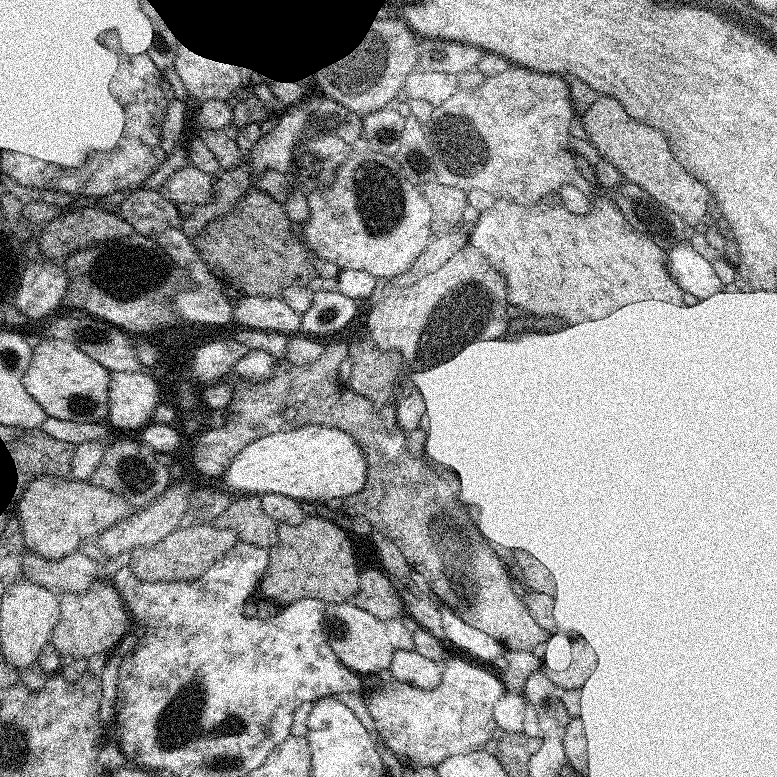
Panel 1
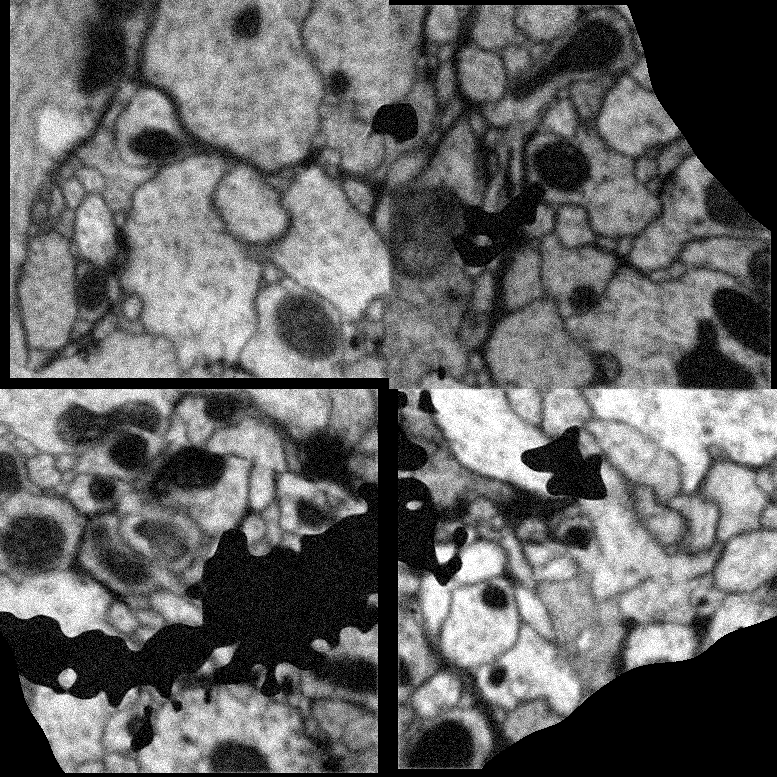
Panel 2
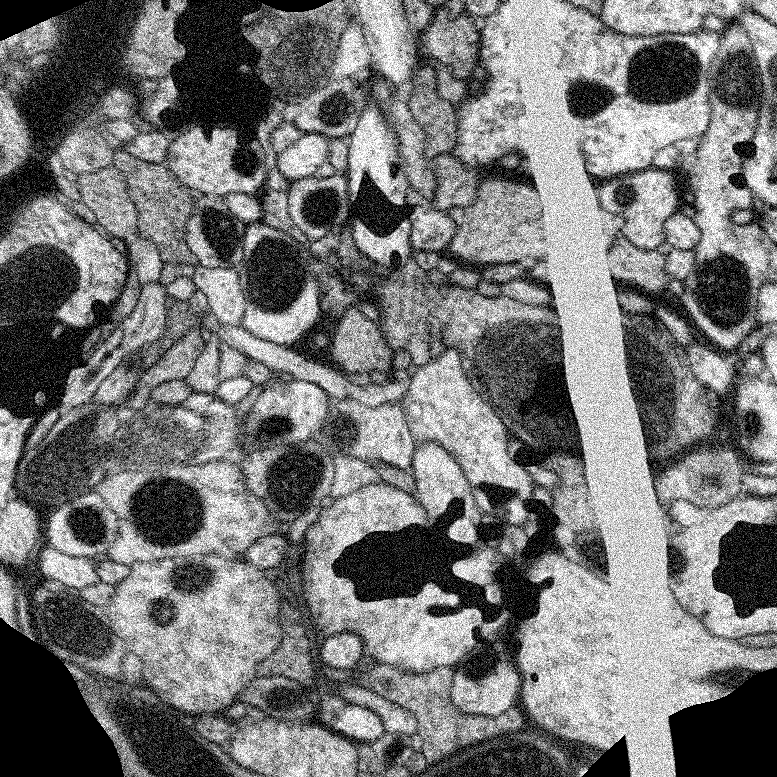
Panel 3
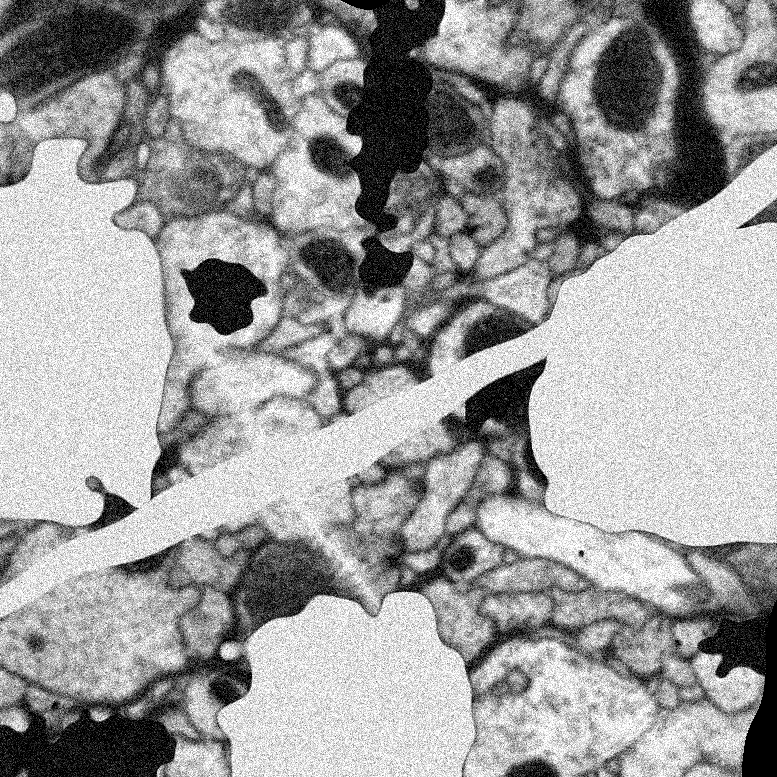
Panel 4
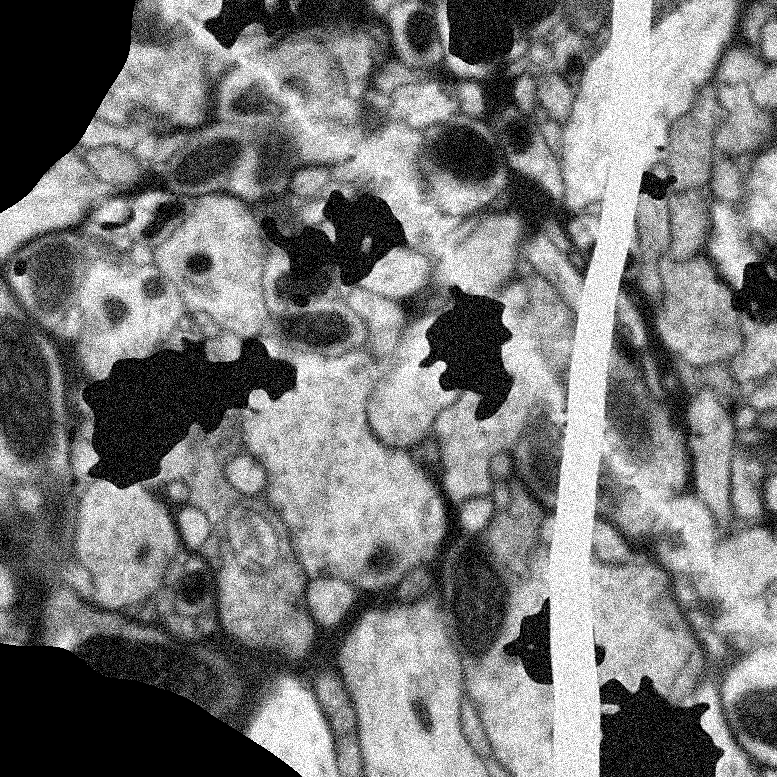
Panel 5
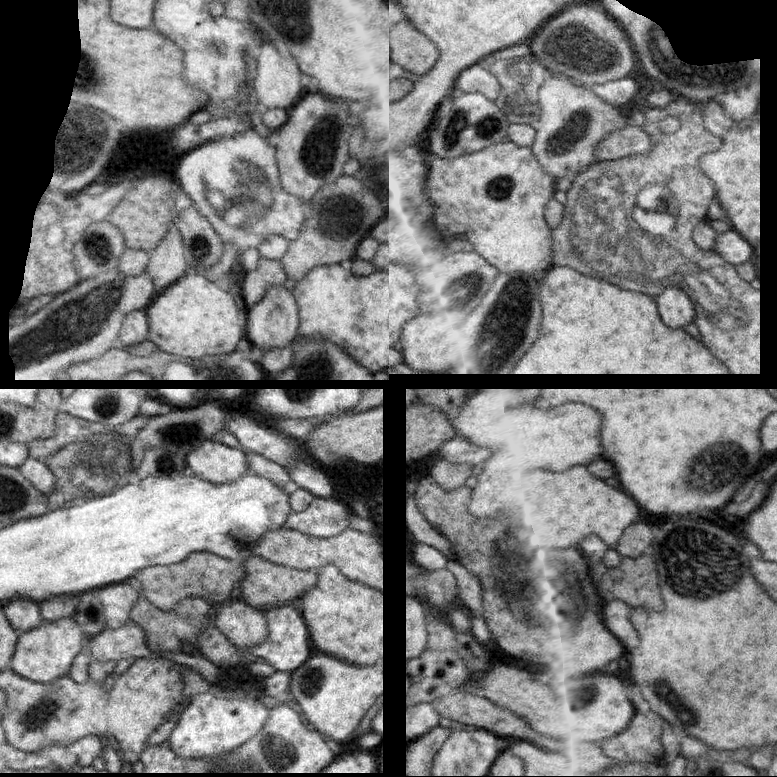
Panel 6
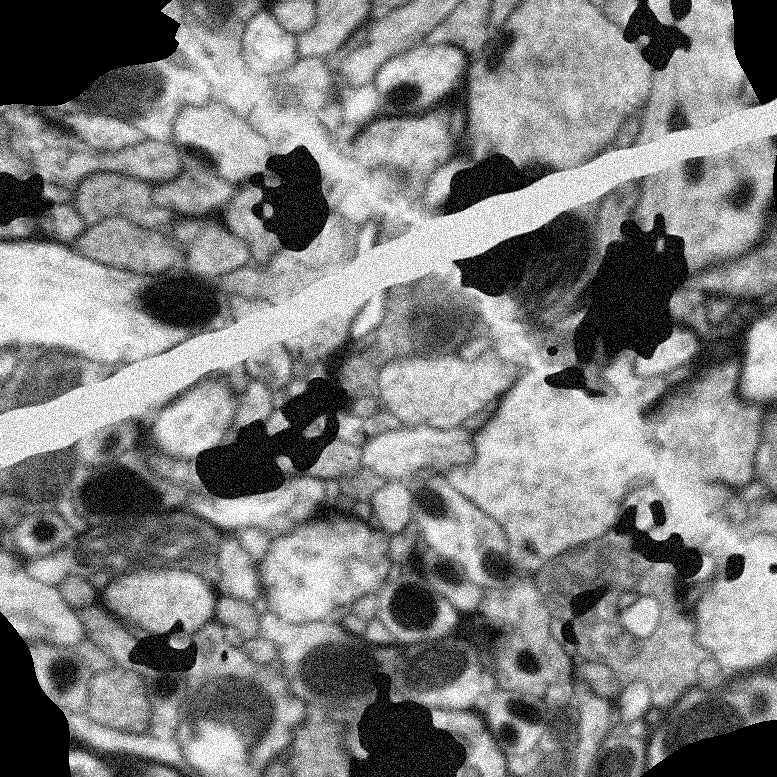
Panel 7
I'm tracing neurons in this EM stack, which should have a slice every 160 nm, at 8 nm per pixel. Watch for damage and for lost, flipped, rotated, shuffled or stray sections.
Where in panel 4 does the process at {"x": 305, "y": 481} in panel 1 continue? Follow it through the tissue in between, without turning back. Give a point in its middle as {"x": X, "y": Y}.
{"x": 617, "y": 558}

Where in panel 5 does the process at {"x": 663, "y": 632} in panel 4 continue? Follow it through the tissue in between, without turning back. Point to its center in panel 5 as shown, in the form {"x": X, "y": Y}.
{"x": 750, "y": 124}

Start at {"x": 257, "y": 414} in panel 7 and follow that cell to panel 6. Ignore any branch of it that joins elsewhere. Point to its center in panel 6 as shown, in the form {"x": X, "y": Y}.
{"x": 257, "y": 464}

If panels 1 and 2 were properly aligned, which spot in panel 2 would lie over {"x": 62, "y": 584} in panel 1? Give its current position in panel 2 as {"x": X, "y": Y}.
{"x": 696, "y": 550}

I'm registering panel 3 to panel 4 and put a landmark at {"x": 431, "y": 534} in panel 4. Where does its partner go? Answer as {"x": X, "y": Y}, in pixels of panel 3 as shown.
{"x": 426, "y": 275}

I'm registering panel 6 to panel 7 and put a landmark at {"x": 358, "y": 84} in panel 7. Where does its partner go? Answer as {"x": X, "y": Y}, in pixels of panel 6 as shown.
{"x": 533, "y": 701}

